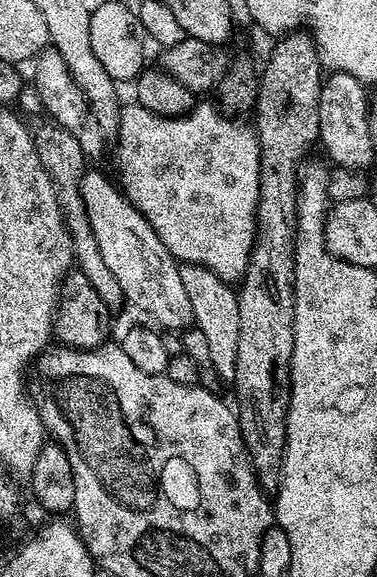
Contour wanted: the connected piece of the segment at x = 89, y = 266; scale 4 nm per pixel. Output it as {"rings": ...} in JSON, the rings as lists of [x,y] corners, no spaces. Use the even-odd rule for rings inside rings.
{"rings":[[[54,122],[46,123],[34,125],[35,149],[41,158],[44,170],[50,174],[52,182],[55,183],[55,190],[59,194],[59,205],[63,211],[65,226],[69,230],[75,251],[74,263],[77,265],[78,271],[83,272],[85,278],[89,278],[89,286],[93,286],[93,290],[97,290],[97,294],[101,294],[101,302],[105,302],[105,306],[109,309],[118,310],[125,304],[123,291],[117,278],[113,278],[113,274],[101,259],[101,250],[97,247],[97,238],[93,238],[93,226],[89,226],[85,202],[79,193],[81,173],[85,168],[83,151],[77,138],[73,138],[73,134],[69,134],[69,130],[65,130],[60,124]]]}

